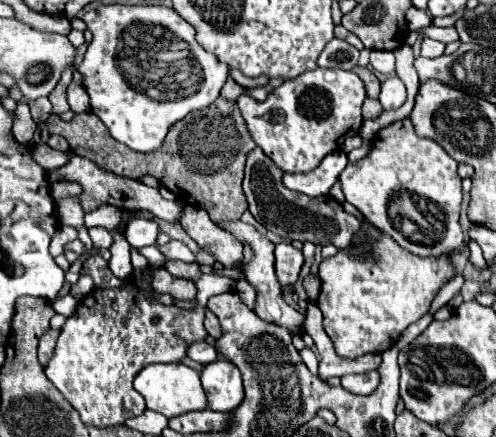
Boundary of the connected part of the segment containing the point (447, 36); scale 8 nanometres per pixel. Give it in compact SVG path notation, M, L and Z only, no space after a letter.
M431 25L431 27L425 27L425 29L421 29L419 33L423 33L425 37L429 37L429 39L435 39L435 41L441 41L441 43L451 43L451 41L457 41L459 37L457 37L457 31L455 31L455 27L445 27L445 29L441 29L441 27L435 27L435 25Z

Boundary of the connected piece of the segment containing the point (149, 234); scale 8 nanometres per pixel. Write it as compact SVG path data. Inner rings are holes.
M131 219L127 225L127 241L131 247L139 249L145 245L155 245L157 241L157 233L159 227L155 221L147 221L147 219Z

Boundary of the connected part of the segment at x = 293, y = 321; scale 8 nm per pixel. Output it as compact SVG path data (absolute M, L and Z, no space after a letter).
M229 221L229 223L217 223L221 229L225 229L225 231L229 231L239 243L243 243L243 245L249 245L251 247L251 251L253 251L253 257L247 261L247 259L241 259L241 263L237 265L237 269L243 273L243 277L249 281L249 285L253 285L253 289L255 289L255 293L257 293L257 303L255 303L255 313L257 313L257 317L261 317L261 319L265 319L265 321L271 321L271 323L277 323L277 325L283 325L283 327L289 327L289 329L293 329L293 327L297 327L297 325L301 325L303 323L303 319L305 319L305 315L303 313L299 313L299 311L295 311L293 307L289 307L285 301L283 301L283 287L281 287L281 283L277 281L277 277L275 277L275 267L273 267L273 261L275 261L275 257L273 257L273 243L267 239L267 237L263 237L263 235L259 235L259 231L255 229L255 227L251 227L251 225L247 225L247 223L243 223L243 221Z

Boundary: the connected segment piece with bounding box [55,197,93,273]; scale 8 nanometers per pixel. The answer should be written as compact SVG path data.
M67 197L67 199L57 201L57 205L55 205L55 215L57 215L57 219L59 219L61 225L71 225L71 227L75 227L75 229L79 231L79 241L85 245L85 253L79 255L79 259L77 259L77 261L71 265L71 269L69 269L69 271L73 271L73 273L79 273L81 267L83 267L83 263L85 263L85 261L91 257L91 253L93 253L93 245L91 245L91 239L89 239L89 235L87 235L87 227L83 225L83 209L81 209L81 205L79 205L79 199L77 199L77 197Z

